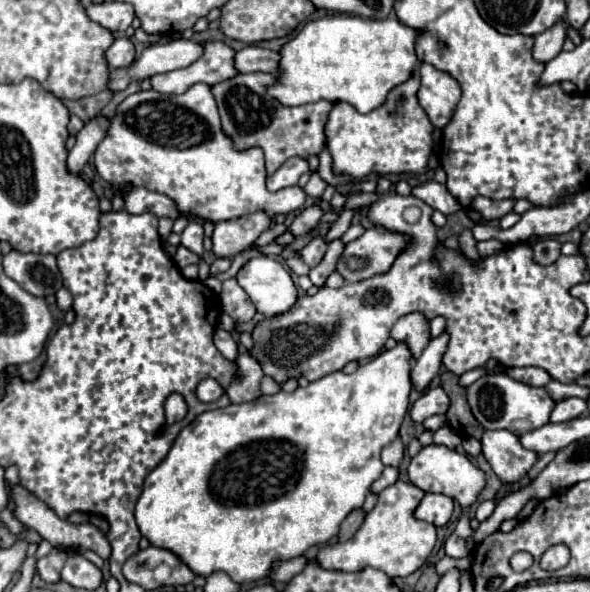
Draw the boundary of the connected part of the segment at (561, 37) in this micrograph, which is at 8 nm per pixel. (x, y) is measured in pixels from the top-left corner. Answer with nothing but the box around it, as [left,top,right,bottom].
[531,20,569,64]

